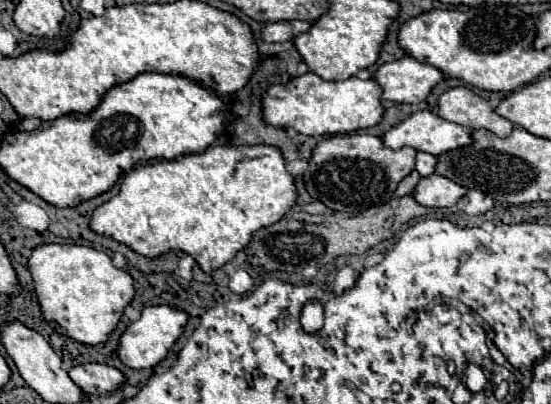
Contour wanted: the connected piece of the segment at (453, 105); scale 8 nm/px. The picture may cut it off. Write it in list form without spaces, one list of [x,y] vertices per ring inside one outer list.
[[[460,86],[450,88],[438,98],[438,114],[450,122],[456,122],[468,130],[486,128],[500,138],[510,136],[514,124],[496,114],[494,106],[474,90]]]

